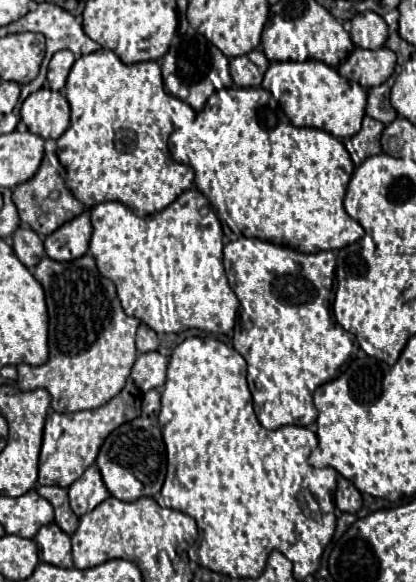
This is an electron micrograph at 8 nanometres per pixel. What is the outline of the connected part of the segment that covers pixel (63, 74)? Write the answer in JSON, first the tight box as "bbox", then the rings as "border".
{"bbox":[47,51,75,91],"border":[[[59,51],[53,55],[49,63],[49,73],[47,73],[47,81],[53,91],[61,91],[65,87],[73,61],[75,61],[75,55],[71,51]]]}

